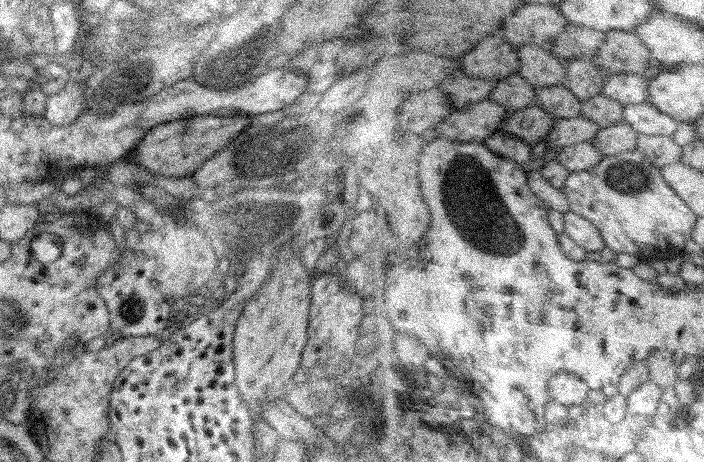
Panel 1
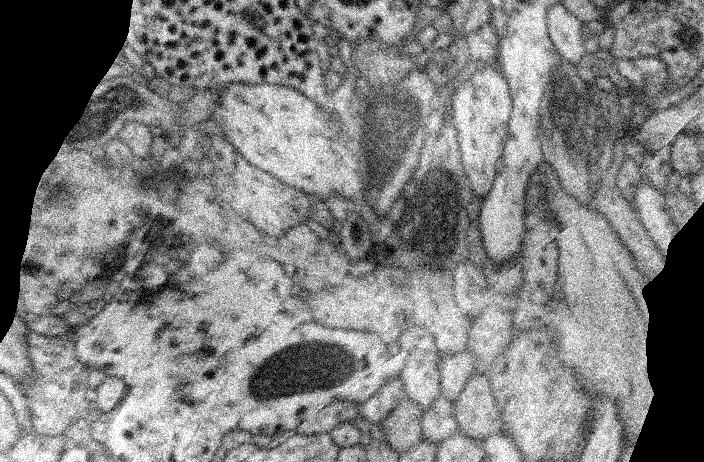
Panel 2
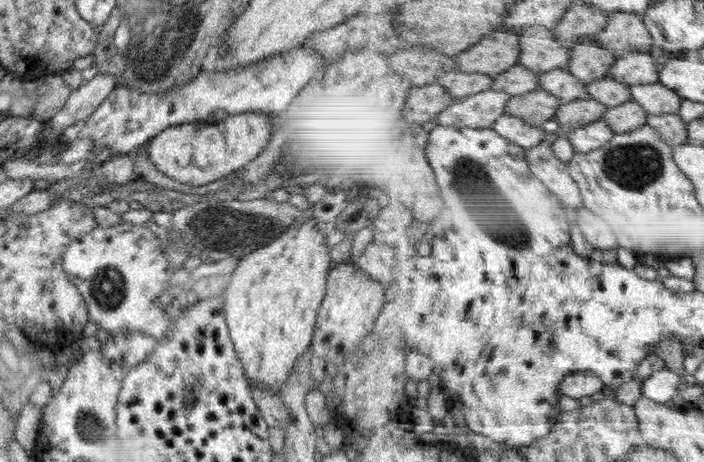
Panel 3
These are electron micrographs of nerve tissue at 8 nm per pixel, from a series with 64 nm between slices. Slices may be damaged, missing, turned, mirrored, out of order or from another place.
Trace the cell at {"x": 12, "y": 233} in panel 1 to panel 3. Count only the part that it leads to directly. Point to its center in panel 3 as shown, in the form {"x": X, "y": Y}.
{"x": 6, "y": 194}

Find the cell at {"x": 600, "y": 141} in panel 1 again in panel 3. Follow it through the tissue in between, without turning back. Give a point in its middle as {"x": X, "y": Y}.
{"x": 629, "y": 117}

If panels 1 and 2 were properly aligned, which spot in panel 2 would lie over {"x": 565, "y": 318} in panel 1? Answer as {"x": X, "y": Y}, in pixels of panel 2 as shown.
{"x": 174, "y": 406}

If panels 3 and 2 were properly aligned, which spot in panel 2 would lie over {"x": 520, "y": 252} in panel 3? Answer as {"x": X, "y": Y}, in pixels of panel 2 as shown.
{"x": 253, "y": 378}

